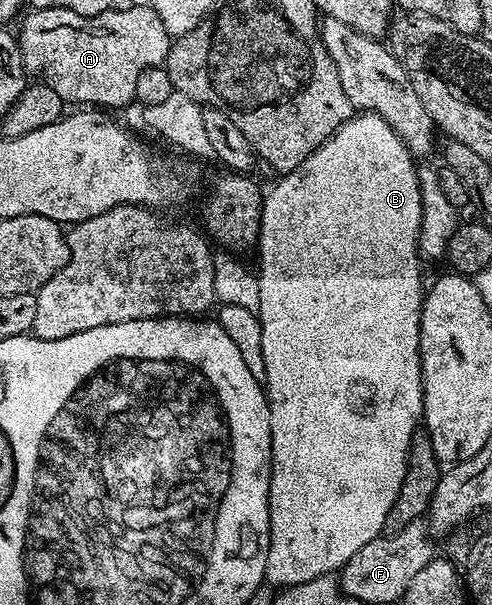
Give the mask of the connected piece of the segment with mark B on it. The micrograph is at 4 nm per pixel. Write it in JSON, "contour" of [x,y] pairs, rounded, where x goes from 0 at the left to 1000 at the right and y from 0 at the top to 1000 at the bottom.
{"contour":[[[726,187],[705,198],[681,223],[648,246],[640,246],[628,261],[618,263],[598,283],[569,291],[571,304],[555,316],[555,355],[571,362],[571,375],[533,374],[522,397],[520,413],[530,415],[530,443],[518,448],[524,464],[526,504],[522,507],[522,529],[530,534],[530,555],[535,557],[535,603],[539,623],[535,628],[537,645],[547,661],[547,688],[551,689],[551,729],[555,731],[555,764],[547,787],[547,912],[543,914],[543,940],[539,942],[539,964],[555,969],[555,974],[598,970],[610,964],[622,964],[634,957],[646,957],[650,950],[677,950],[691,945],[693,936],[730,914],[738,901],[746,901],[756,891],[768,889],[785,876],[791,848],[815,813],[815,803],[823,798],[823,780],[831,775],[831,754],[841,719],[850,717],[852,701],[860,693],[864,671],[860,669],[860,636],[856,635],[856,504],[860,499],[860,473],[856,474],[856,438],[852,426],[850,390],[856,385],[856,319],[850,302],[850,278],[843,274],[841,258],[817,236],[815,230],[787,207],[787,200],[772,197],[756,187]]]}

